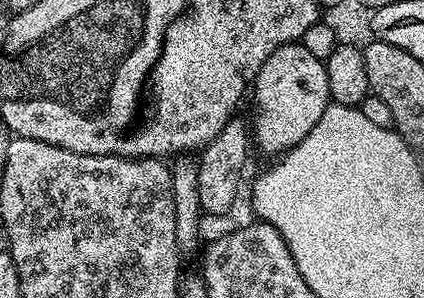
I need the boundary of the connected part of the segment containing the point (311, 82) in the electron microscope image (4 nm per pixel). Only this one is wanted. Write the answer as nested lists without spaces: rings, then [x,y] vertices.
[[[303,43],[286,44],[265,58],[253,81],[253,96],[254,92],[254,147],[256,144],[263,152],[282,154],[301,142],[301,138],[305,138],[305,134],[317,126],[321,114],[325,114],[331,100],[327,65],[324,61],[313,58]]]

